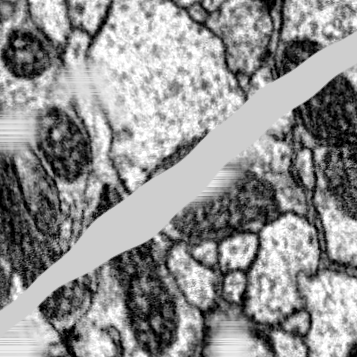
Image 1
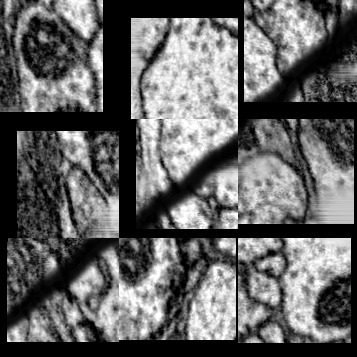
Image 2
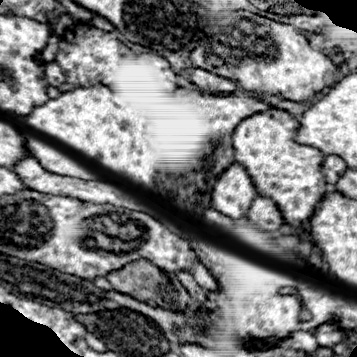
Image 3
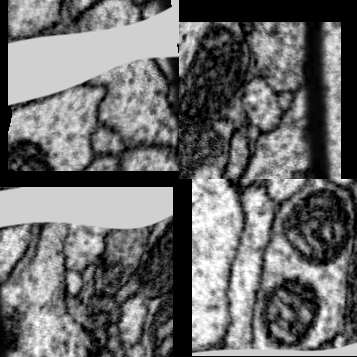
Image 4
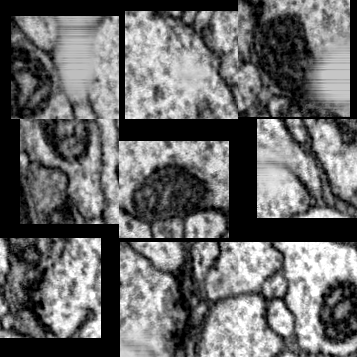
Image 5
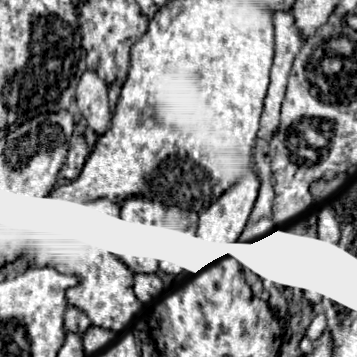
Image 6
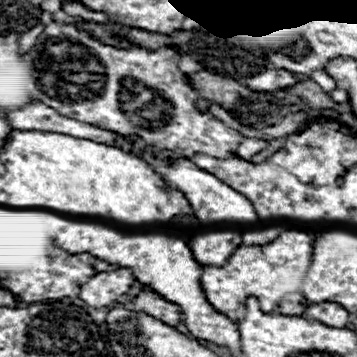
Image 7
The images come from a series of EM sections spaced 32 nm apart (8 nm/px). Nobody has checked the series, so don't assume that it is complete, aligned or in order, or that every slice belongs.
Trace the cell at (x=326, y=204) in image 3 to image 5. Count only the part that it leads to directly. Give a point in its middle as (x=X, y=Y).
(x=237, y=342)

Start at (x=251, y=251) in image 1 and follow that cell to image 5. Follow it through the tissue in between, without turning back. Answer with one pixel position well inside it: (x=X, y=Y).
(x=203, y=229)

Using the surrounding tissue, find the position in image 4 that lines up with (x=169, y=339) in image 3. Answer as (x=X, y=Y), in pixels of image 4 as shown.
(x=144, y=291)

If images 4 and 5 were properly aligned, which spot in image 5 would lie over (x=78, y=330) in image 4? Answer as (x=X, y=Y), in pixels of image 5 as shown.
(x=49, y=276)

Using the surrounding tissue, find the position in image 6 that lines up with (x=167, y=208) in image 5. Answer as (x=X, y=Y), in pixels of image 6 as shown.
(x=180, y=200)

